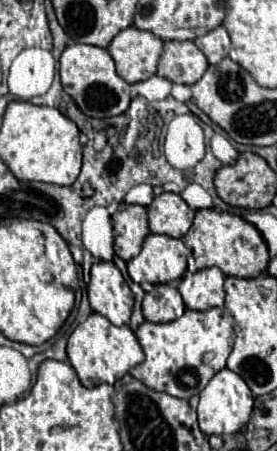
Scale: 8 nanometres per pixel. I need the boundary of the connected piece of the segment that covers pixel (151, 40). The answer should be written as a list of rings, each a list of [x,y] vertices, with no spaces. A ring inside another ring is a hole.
[[[129,26],[121,30],[109,44],[109,54],[115,60],[117,74],[129,84],[151,78],[163,52],[163,40],[151,32]]]

